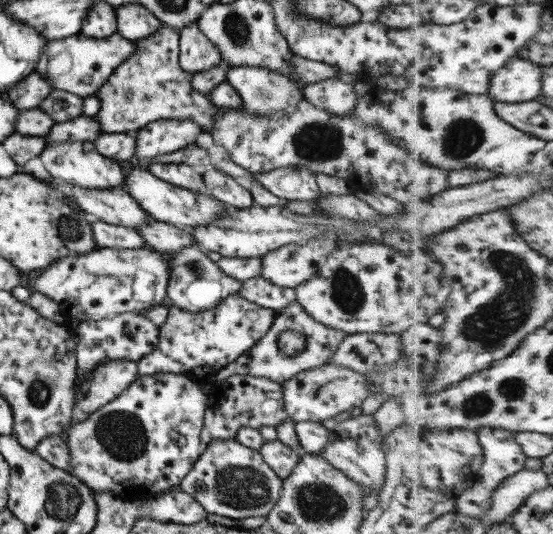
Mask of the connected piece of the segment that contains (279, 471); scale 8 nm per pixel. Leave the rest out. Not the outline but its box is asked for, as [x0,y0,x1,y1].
[258,440,301,479]

